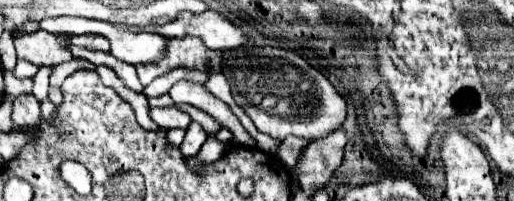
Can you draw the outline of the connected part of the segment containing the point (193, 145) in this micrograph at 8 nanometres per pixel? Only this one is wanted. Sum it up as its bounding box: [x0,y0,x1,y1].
[179,123,207,155]

